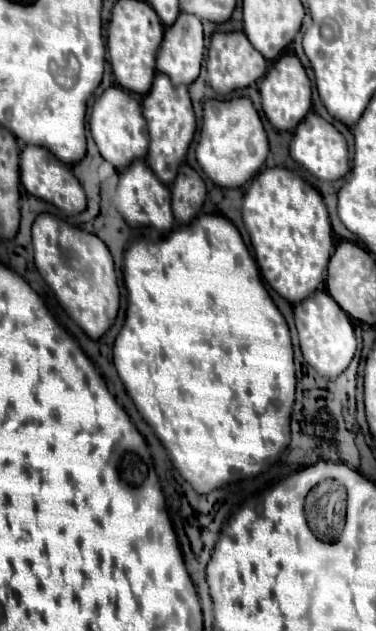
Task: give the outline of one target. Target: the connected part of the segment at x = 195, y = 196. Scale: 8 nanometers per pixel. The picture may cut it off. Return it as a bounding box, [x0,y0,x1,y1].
[171,164,205,224]

